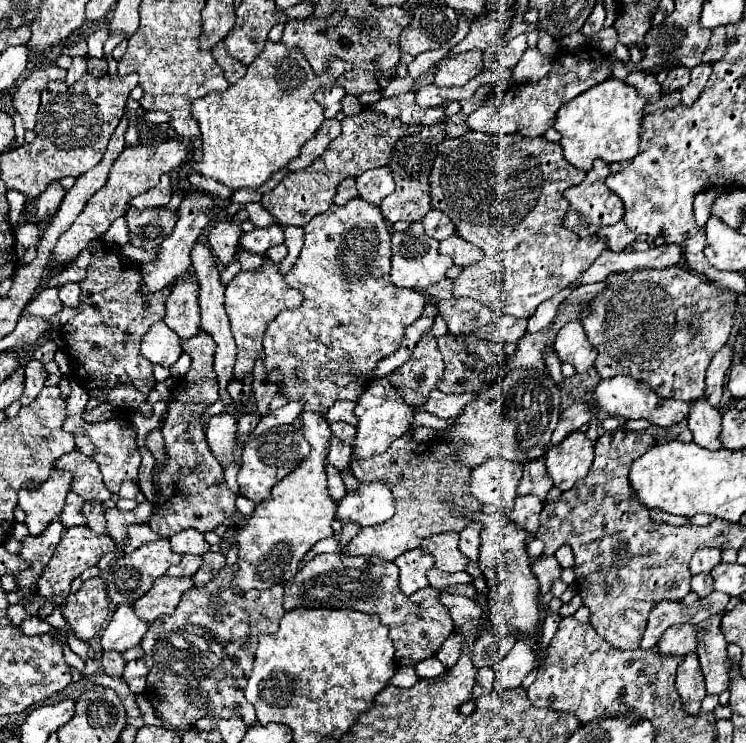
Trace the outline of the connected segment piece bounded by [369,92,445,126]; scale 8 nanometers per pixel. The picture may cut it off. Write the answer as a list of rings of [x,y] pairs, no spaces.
[[[411,92],[393,96],[393,98],[381,98],[379,102],[369,104],[369,108],[375,110],[377,114],[383,114],[385,118],[399,118],[405,124],[425,124],[425,126],[429,126],[429,124],[445,120],[445,114],[443,114],[441,106],[423,110],[415,104]]]

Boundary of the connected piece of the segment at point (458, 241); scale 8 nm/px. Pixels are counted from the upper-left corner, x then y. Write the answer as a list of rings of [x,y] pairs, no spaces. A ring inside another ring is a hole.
[[[457,234],[441,240],[441,246],[439,246],[439,252],[441,254],[449,254],[453,258],[453,262],[461,268],[469,266],[469,264],[475,264],[477,260],[483,258],[483,250],[465,242],[463,238],[459,238]]]

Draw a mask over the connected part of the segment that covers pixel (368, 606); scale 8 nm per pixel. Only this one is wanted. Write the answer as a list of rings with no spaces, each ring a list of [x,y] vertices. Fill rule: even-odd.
[[[341,552],[319,554],[307,562],[297,576],[285,584],[285,610],[293,608],[353,608],[359,612],[379,614],[389,626],[389,636],[395,644],[395,662],[399,666],[415,666],[419,660],[437,654],[441,644],[453,632],[453,620],[441,606],[437,590],[425,588],[413,596],[405,596],[399,588],[399,570],[393,562],[377,556],[347,556]],[[345,558],[349,558],[349,568]]]

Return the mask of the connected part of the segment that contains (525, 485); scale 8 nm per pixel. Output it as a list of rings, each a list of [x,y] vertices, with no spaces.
[[[537,458],[533,462],[527,462],[523,466],[523,478],[517,486],[517,494],[537,494],[539,498],[545,500],[545,494],[547,494],[547,484],[549,480],[547,478],[547,466],[545,466],[545,458]]]

